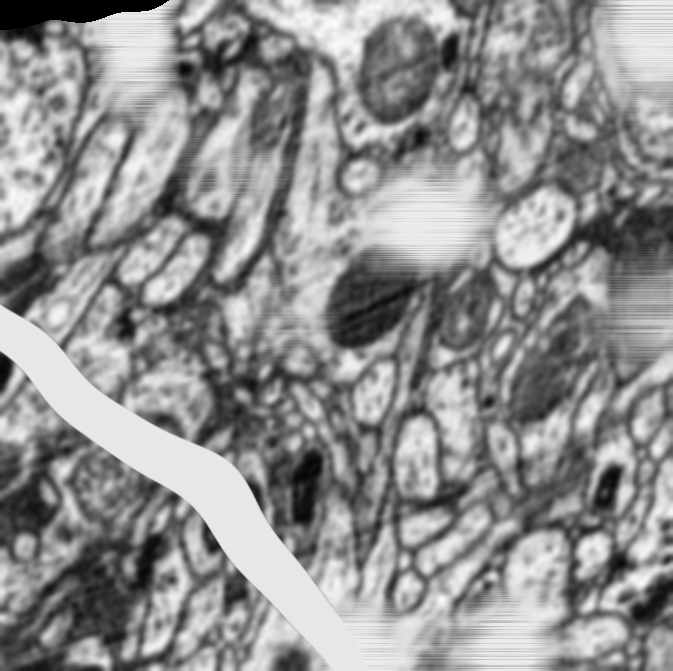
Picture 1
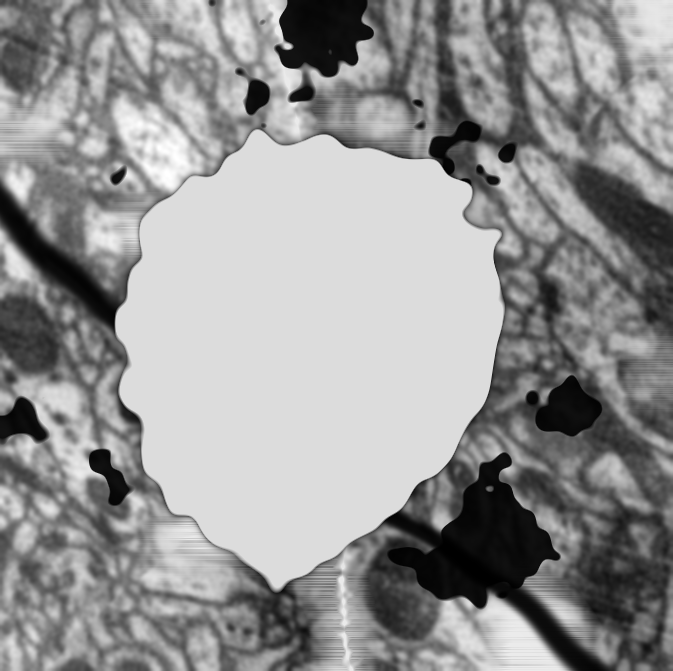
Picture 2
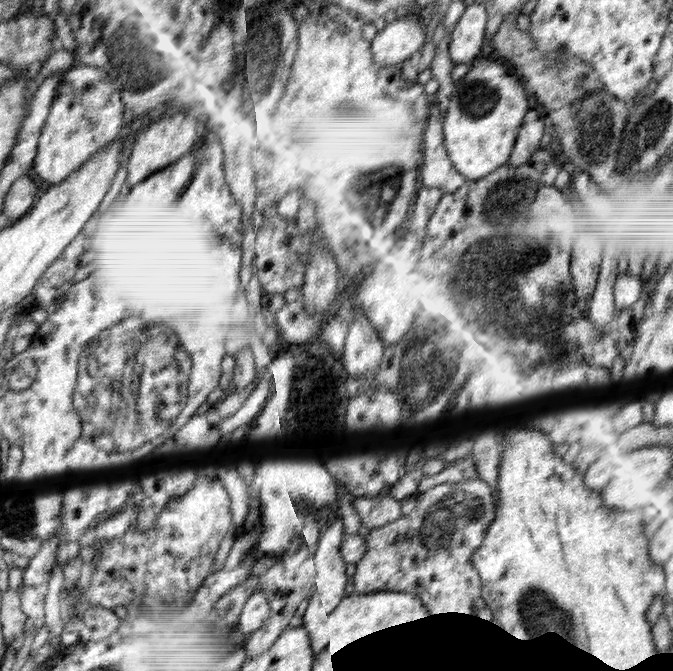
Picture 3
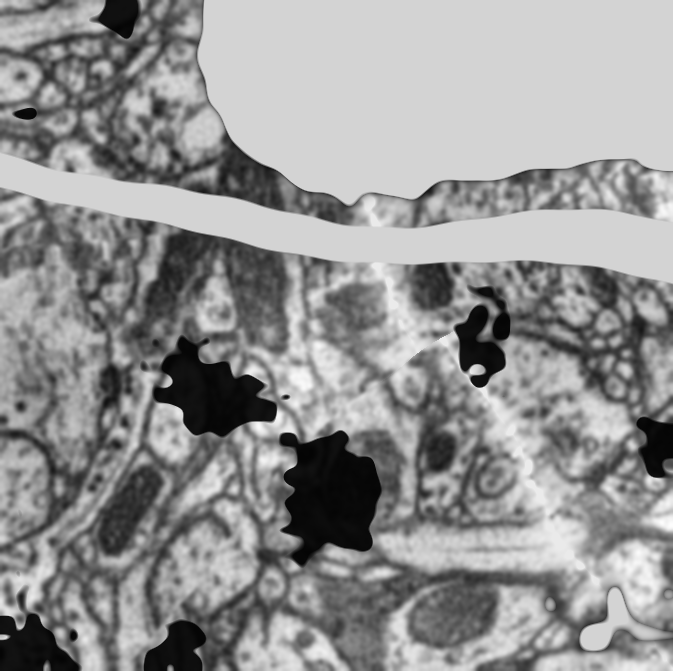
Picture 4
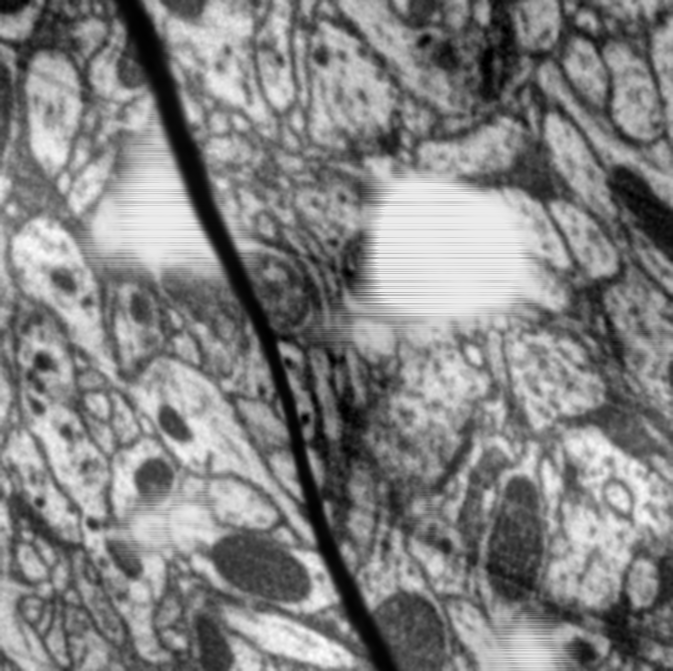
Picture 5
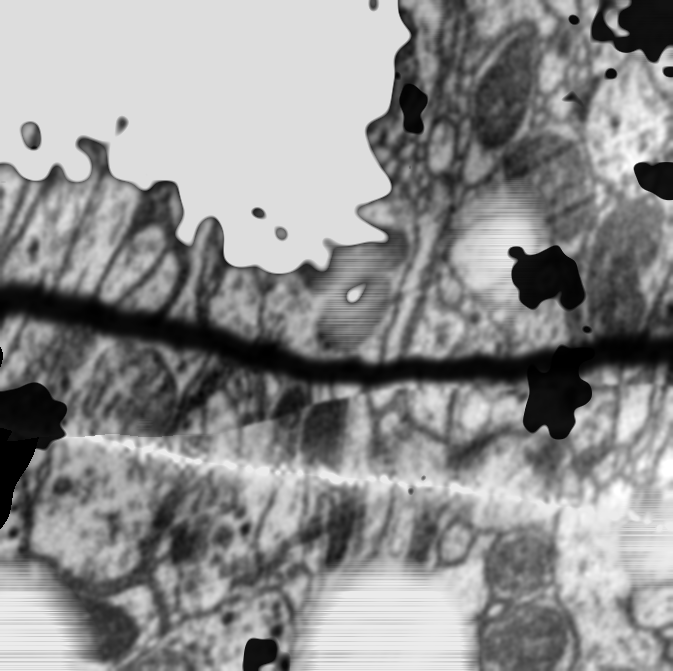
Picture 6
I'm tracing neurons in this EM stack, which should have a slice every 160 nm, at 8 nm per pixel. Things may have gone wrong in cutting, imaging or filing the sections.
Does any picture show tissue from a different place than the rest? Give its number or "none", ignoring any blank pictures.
4

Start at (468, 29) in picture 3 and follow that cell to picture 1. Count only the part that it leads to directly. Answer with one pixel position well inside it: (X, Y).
(462, 134)

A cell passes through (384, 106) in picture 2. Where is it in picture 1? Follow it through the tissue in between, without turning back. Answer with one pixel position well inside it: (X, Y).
(362, 175)

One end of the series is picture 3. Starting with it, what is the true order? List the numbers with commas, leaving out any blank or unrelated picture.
3, 6, 1, 2, 5

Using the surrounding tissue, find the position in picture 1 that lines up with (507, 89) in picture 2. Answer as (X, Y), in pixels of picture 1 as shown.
(207, 155)

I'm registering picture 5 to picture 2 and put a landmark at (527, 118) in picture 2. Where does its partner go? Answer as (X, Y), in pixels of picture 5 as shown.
(567, 174)

